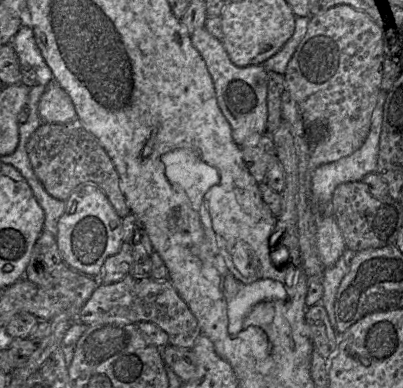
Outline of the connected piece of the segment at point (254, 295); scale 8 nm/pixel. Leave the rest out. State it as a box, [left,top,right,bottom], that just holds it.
[227,279,286,329]

